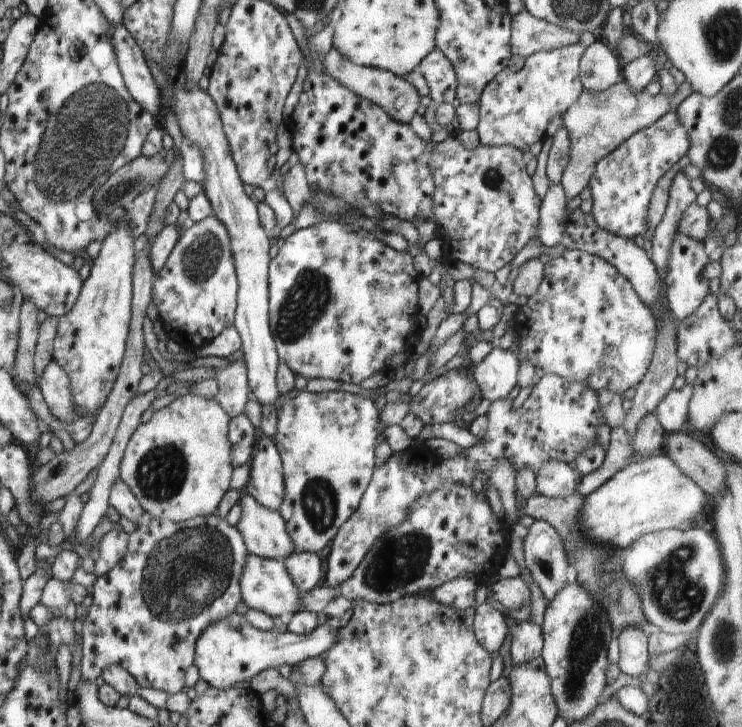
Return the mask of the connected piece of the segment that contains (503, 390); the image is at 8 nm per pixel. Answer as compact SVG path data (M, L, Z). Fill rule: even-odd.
M494 345L481 363L472 368L481 398L488 398L491 402L506 399L517 384L519 364L516 352Z

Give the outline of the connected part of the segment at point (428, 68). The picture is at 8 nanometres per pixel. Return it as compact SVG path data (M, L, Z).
M434 49L420 62L418 70L427 82L429 93L427 100L436 104L451 103L457 89L457 76L451 62L440 52Z

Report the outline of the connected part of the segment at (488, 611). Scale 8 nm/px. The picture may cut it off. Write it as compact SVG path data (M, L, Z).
M487 601L475 607L473 631L480 646L492 655L502 648L508 628L504 616Z

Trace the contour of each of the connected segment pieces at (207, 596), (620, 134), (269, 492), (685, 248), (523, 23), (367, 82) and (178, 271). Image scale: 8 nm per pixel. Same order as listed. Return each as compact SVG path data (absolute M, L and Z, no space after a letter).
M144 513L138 528L129 535L126 554L105 575L99 576L92 592L92 605L82 629L82 679L95 681L108 665L123 666L140 687L164 690L168 695L184 688L184 674L193 664L198 636L216 619L234 613L241 600L239 578L248 549L236 527L216 515L172 522Z
M624 80L600 92L584 89L561 116L570 141L569 161L563 170L560 182L567 200L570 201L578 196L589 185L600 158L612 154L613 150L626 142L626 139L635 132L653 125L666 114L670 110L671 98L672 96L661 93L652 96L646 90L629 91Z
M264 434L257 436L250 462L250 476L243 491L251 494L262 506L279 512L284 494L284 475L280 453L275 442Z
M682 233L674 235L663 282L666 284L665 298L667 306L678 322L693 315L708 295L709 280L705 276L705 268L709 262L703 241L697 241L695 238Z
M522 9L516 16L511 18L510 48L512 55L526 58L536 51L549 51L555 48L573 45L579 42L580 33L559 27L558 25L547 23L545 20L537 19L528 10Z
M334 46L325 54L323 60L324 70L332 75L341 85L347 86L354 94L369 100L372 104L380 106L394 120L403 123L410 123L418 106L425 101L419 94L416 88L412 86L404 77L396 76L390 71L381 68L372 68L367 66L357 65L355 62L350 62L339 50Z
M213 214L184 229L164 266L154 274L152 298L158 308L158 320L162 323L163 332L174 342L178 342L183 349L197 351L233 324L239 284L227 230Z

